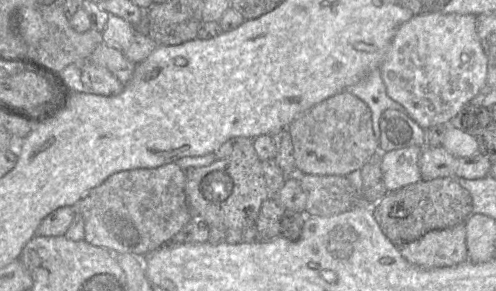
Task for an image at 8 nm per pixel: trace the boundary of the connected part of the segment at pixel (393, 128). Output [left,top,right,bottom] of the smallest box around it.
[379,109,426,153]

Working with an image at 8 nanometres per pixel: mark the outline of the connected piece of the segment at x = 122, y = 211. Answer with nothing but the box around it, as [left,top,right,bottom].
[76,162,191,258]

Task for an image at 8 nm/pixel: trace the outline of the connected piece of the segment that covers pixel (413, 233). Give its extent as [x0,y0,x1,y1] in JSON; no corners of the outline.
[373,177,473,246]

